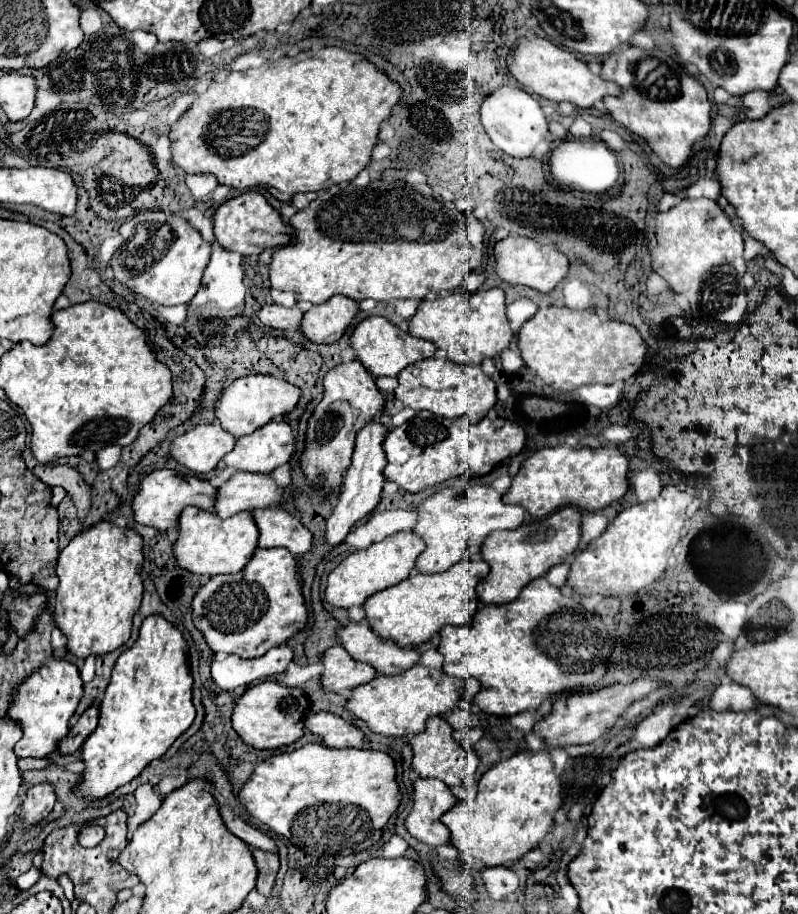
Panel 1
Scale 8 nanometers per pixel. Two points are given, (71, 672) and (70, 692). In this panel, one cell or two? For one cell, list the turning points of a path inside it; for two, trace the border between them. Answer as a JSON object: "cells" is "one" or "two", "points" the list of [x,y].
{"cells":"one","points":[[68,690]]}

